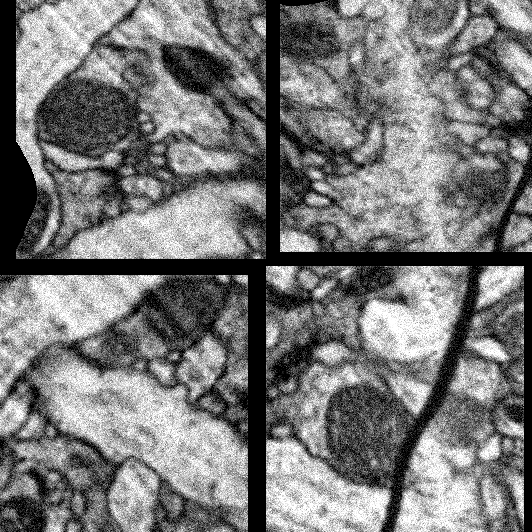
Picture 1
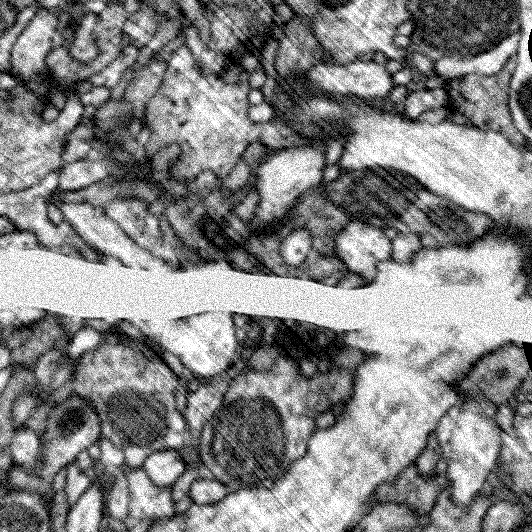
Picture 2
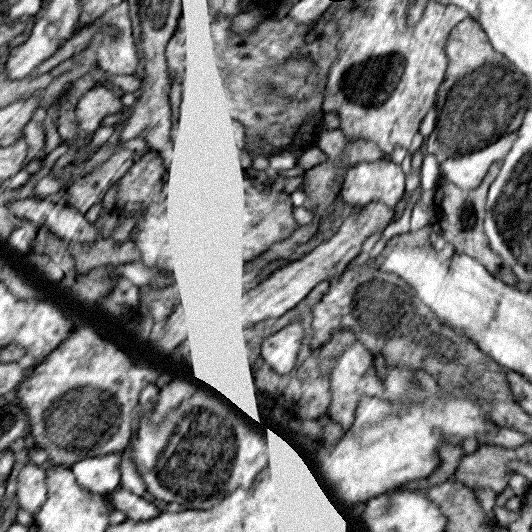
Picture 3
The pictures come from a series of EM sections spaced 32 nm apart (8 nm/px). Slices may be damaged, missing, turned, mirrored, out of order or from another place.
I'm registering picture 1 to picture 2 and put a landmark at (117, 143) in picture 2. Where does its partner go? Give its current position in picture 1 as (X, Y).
(483, 205)

